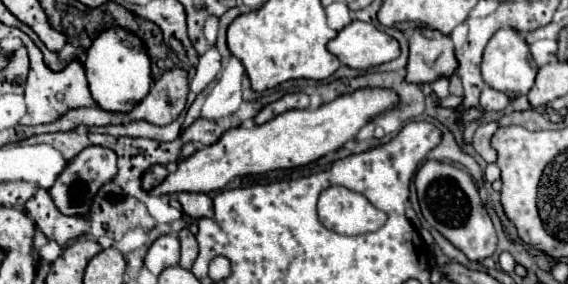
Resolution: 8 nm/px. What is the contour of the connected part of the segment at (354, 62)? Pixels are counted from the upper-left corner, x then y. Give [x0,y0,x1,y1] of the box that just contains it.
[328,20,400,70]

